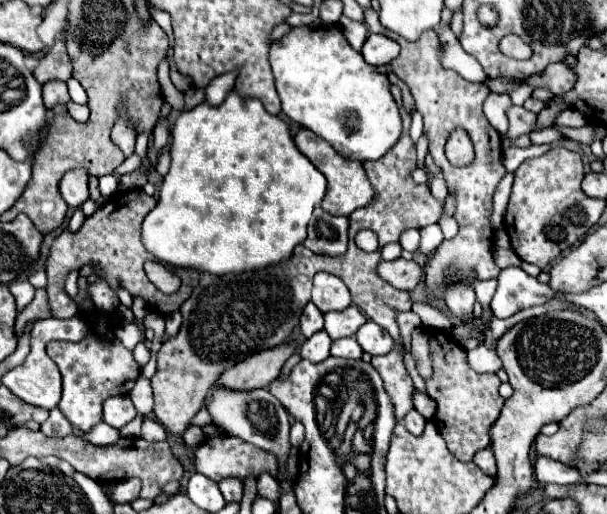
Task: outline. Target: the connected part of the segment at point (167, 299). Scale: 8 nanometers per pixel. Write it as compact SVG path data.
M142 188L118 192L112 198L108 198L106 204L100 210L96 210L90 218L86 218L86 222L82 224L82 228L76 234L64 230L54 240L54 244L50 248L50 256L46 260L46 280L48 280L46 292L48 292L48 306L50 306L50 316L52 318L62 320L62 318L76 316L76 312L78 312L76 304L64 292L64 278L70 270L80 270L86 264L96 266L96 276L106 280L112 286L112 290L116 290L118 282L120 282L132 296L142 296L150 310L156 310L164 316L176 312L182 306L182 302L188 300L188 296L192 294L192 288L198 284L200 272L192 272L192 268L178 268L178 276L182 280L182 286L174 294L160 292L146 278L144 262L154 260L154 256L146 252L146 248L140 240L140 224L144 222L146 214L154 206L156 206L156 198L142 192Z

